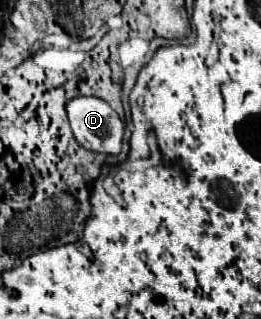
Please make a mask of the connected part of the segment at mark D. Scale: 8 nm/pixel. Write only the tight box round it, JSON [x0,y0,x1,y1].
[65,96,123,154]

